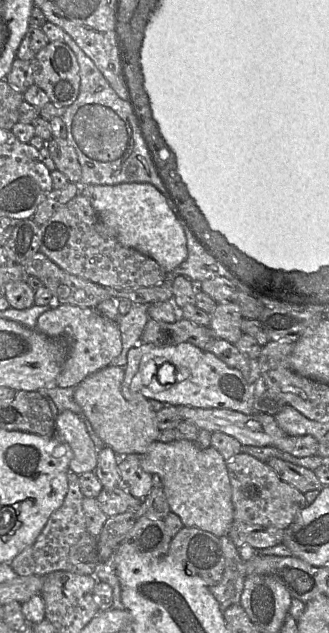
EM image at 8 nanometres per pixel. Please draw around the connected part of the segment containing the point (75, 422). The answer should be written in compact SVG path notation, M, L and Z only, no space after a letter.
M70 410L59 412L55 418L56 435L66 442L73 452L69 470L80 475L94 472L98 451L86 430L84 422Z

